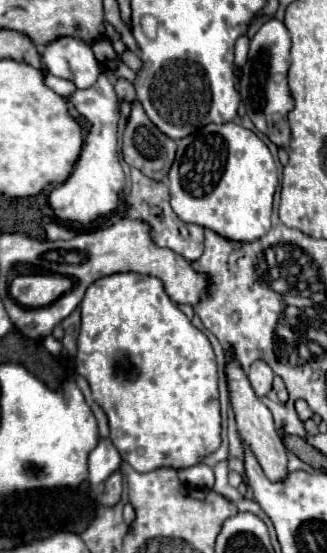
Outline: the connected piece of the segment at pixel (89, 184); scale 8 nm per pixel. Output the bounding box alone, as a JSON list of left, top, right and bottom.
[49,74,125,226]

